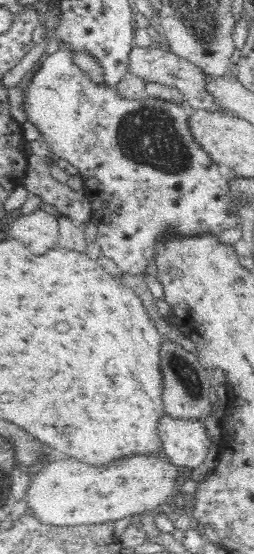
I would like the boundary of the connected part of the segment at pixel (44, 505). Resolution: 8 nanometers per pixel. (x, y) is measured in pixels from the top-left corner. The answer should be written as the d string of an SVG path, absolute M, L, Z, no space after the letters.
M164 454L156 457L128 457L108 466L95 466L67 459L46 463L44 467L31 475L24 500L32 516L44 525L66 527L66 525L101 525L145 514L168 501L175 485L176 466L172 465Z

